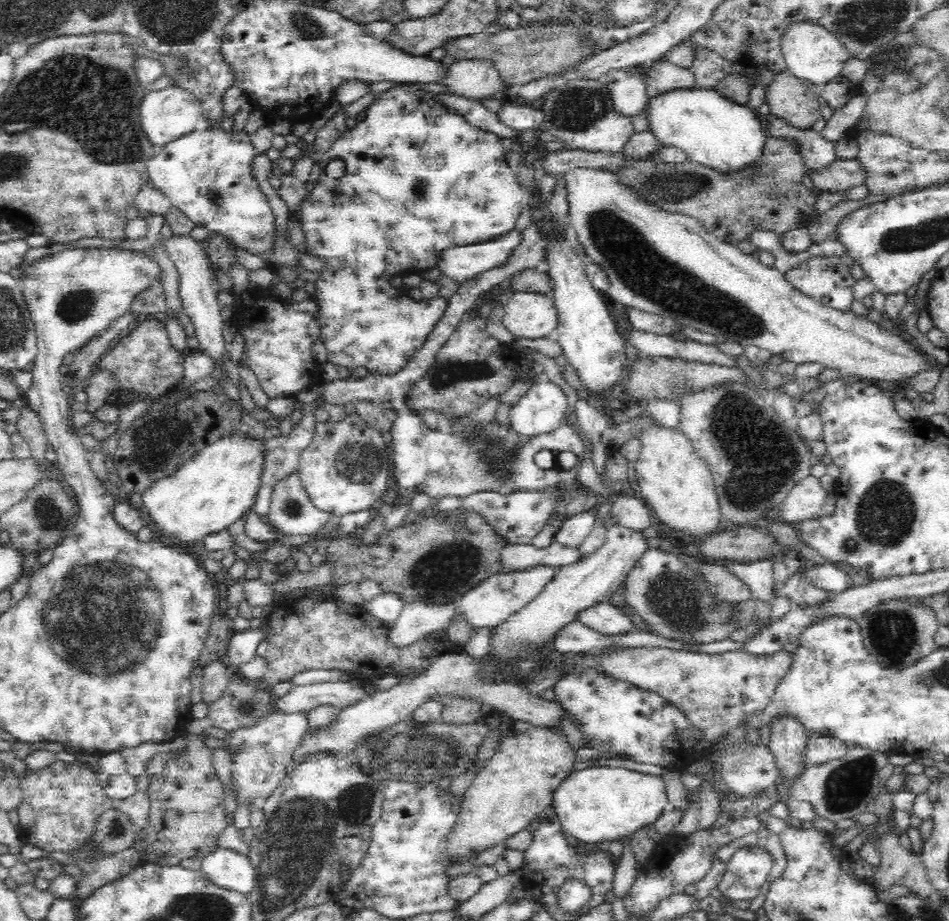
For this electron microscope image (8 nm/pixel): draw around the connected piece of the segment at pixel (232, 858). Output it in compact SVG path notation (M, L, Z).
M219 848L216 853L201 858L200 869L210 882L224 890L248 894L255 888L256 870L251 856Z

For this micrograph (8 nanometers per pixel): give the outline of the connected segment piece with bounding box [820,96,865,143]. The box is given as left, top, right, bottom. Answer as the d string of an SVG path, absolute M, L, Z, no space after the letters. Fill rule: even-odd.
M854 96L843 107L836 108L820 132L824 139L834 143L840 137L846 136L858 122L864 103L862 97Z

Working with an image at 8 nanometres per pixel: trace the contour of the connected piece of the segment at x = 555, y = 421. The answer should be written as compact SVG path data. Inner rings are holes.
M542 378L522 395L510 410L513 430L523 439L557 430L565 422L566 392L548 378Z

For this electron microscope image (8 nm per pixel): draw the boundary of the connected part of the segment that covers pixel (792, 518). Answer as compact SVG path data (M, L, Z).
M806 475L781 502L777 516L786 523L801 522L818 515L826 500L828 490L825 490L818 477Z

